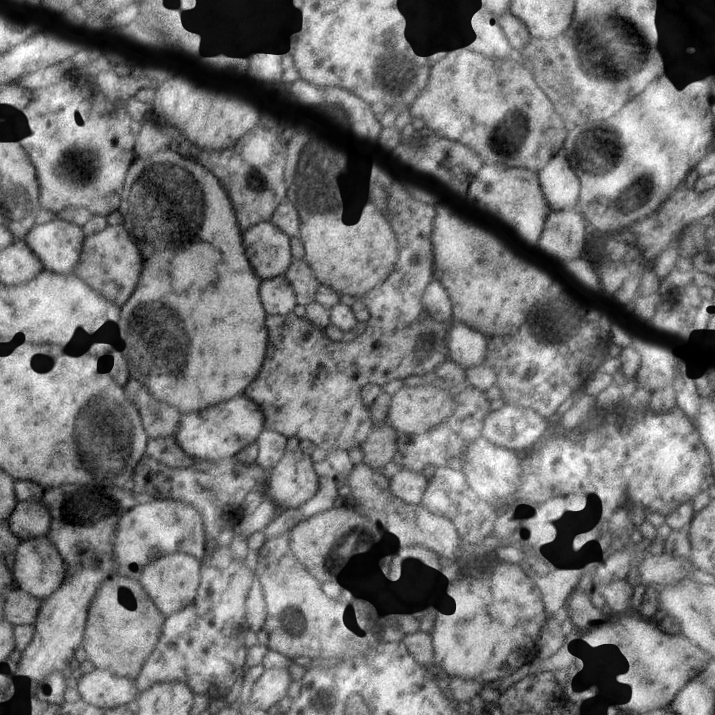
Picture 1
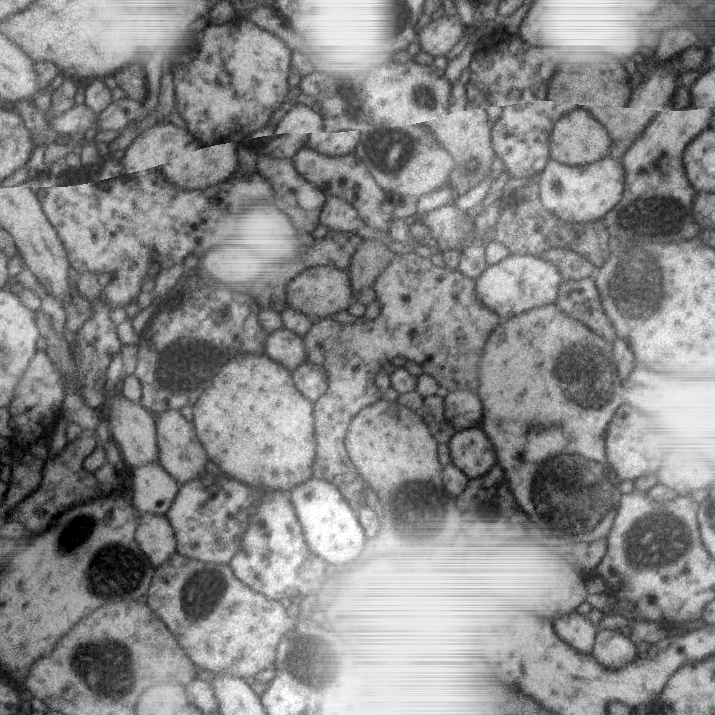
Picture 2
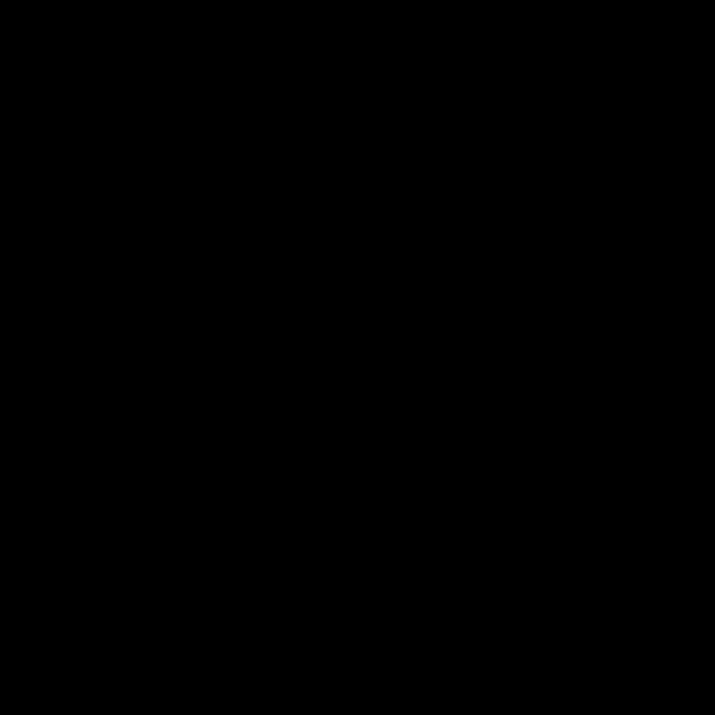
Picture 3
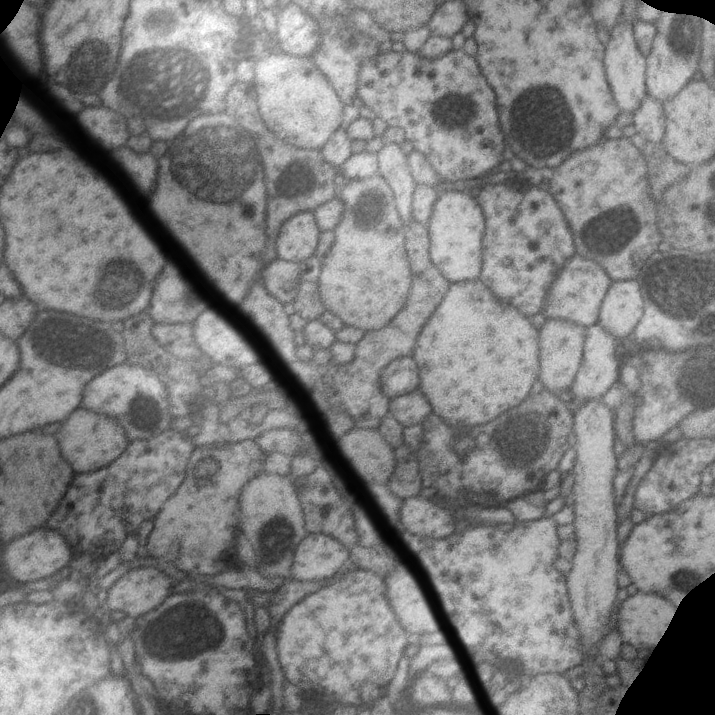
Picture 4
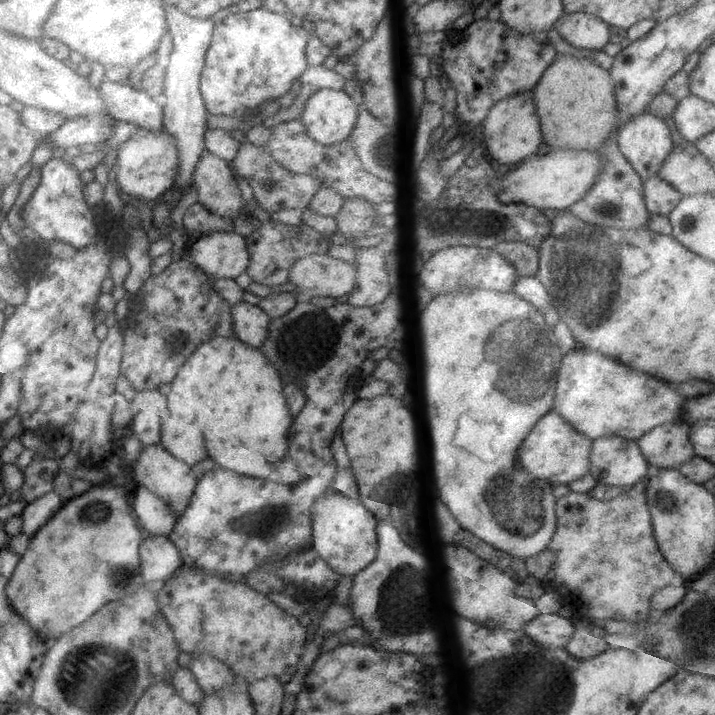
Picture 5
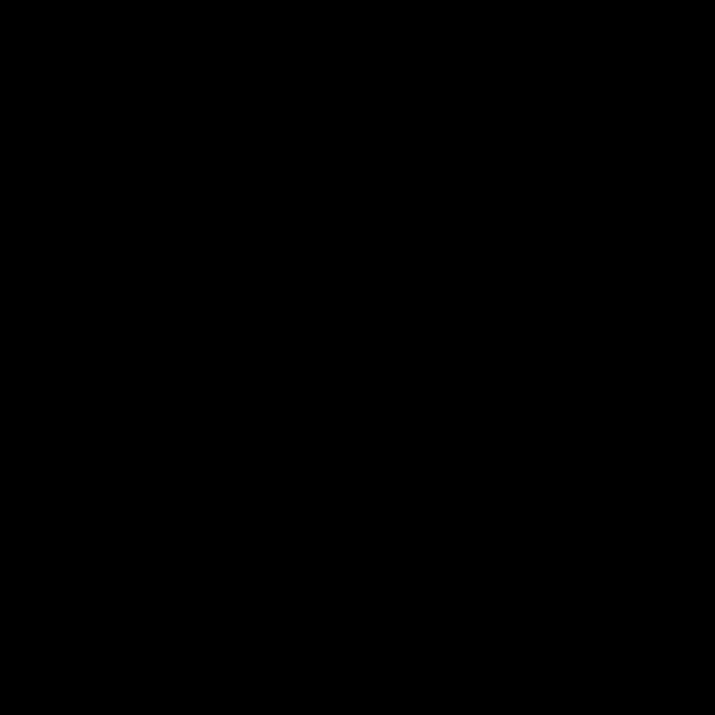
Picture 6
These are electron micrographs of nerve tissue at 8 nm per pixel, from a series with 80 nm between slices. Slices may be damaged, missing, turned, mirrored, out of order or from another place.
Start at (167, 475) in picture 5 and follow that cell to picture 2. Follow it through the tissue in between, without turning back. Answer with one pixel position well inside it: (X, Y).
(134, 428)

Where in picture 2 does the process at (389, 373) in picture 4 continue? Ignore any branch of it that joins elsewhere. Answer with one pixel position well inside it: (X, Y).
(313, 380)

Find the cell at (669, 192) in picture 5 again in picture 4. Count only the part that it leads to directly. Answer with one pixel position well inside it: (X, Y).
(11, 317)

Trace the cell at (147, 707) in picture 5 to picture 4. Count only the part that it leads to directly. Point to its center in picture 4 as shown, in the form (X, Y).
(698, 121)

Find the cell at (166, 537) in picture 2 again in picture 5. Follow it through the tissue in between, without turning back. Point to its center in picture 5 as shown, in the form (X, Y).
(161, 559)

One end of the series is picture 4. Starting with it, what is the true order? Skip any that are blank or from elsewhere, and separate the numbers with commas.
4, 2, 1, 5

